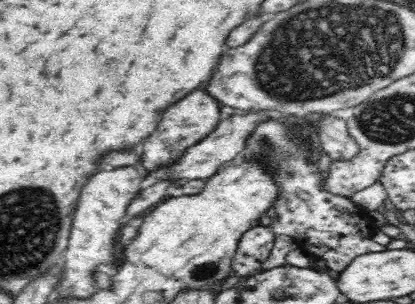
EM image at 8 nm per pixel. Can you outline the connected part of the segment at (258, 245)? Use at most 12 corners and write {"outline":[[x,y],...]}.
{"outline":[[258,121],[243,158],[277,186],[276,214],[244,232],[231,264],[243,277],[280,234],[338,273],[387,250],[351,197],[284,121]]}

